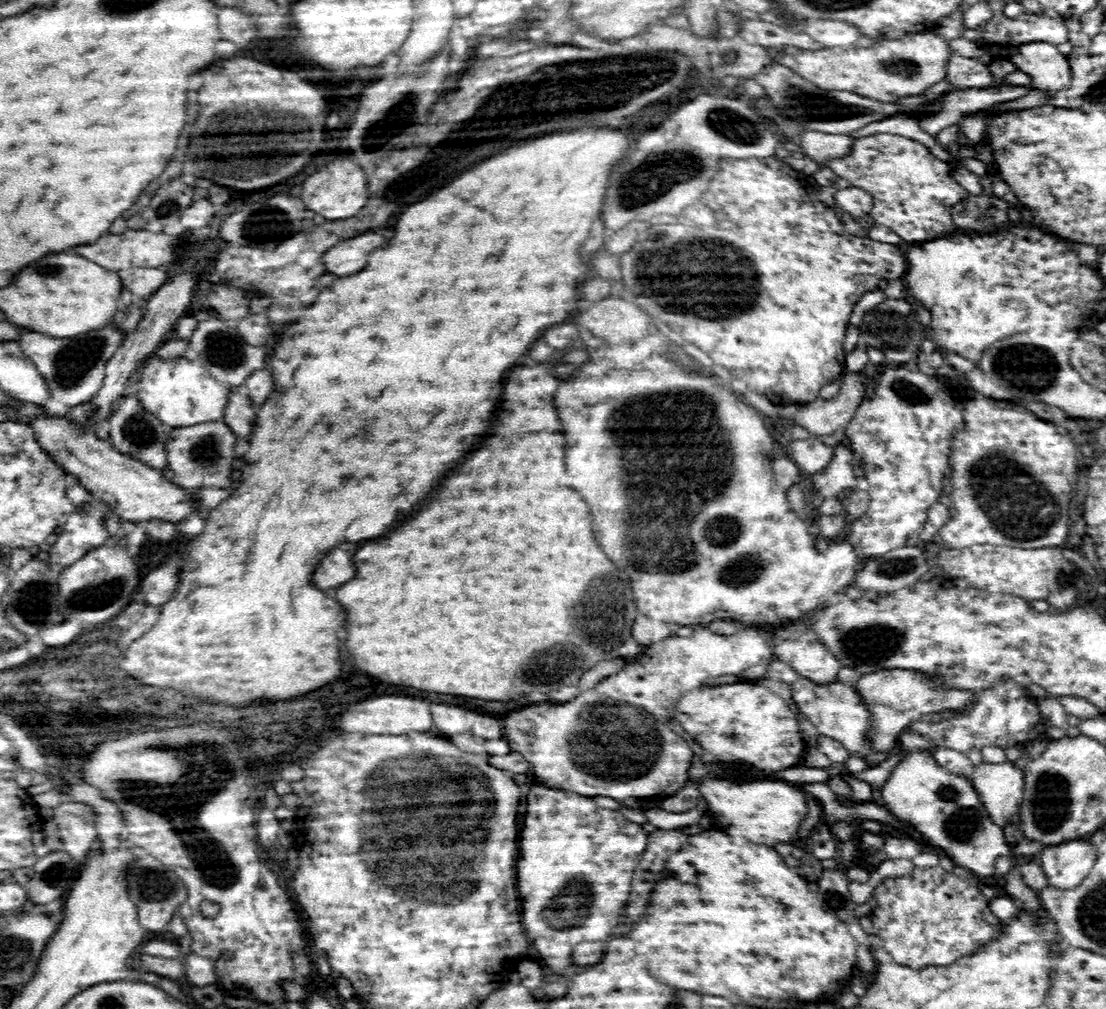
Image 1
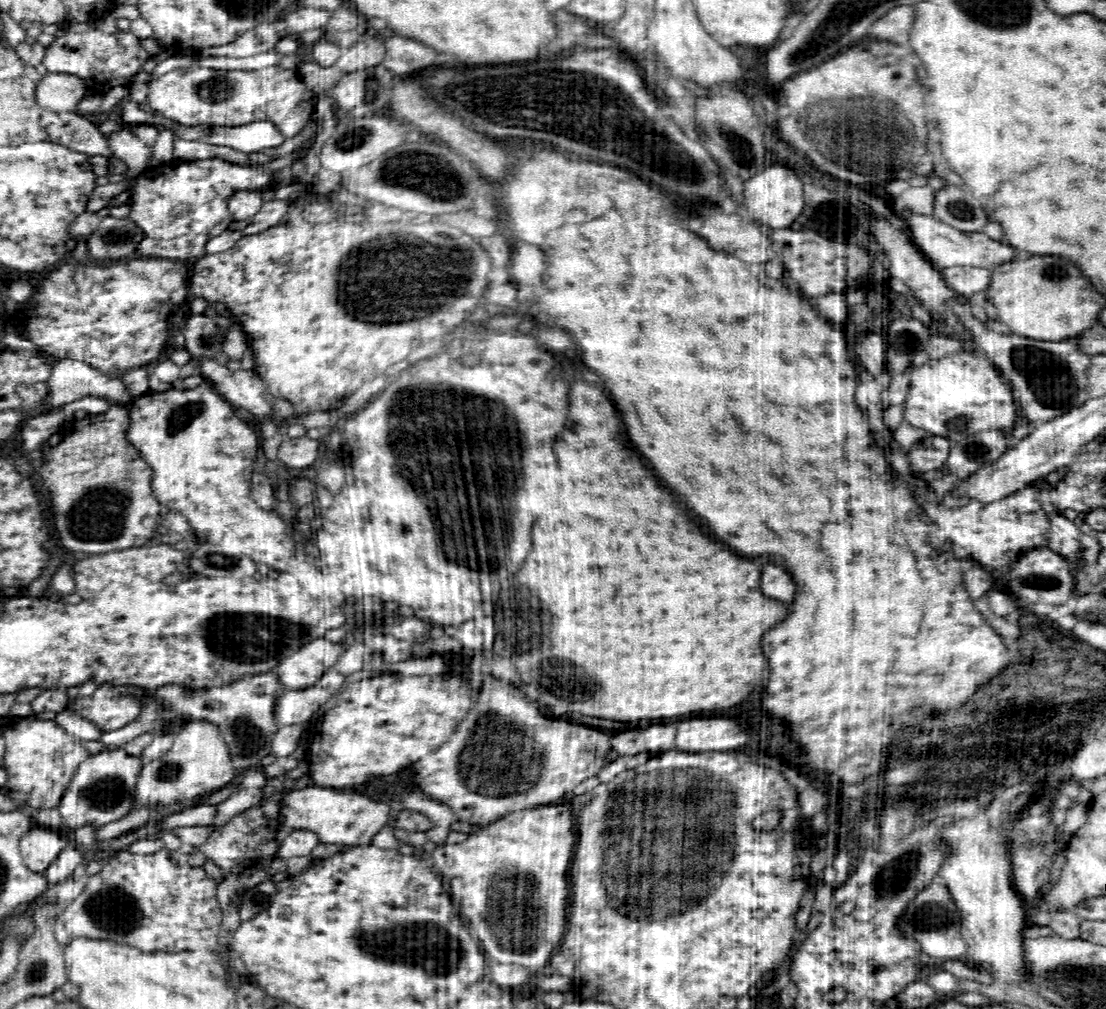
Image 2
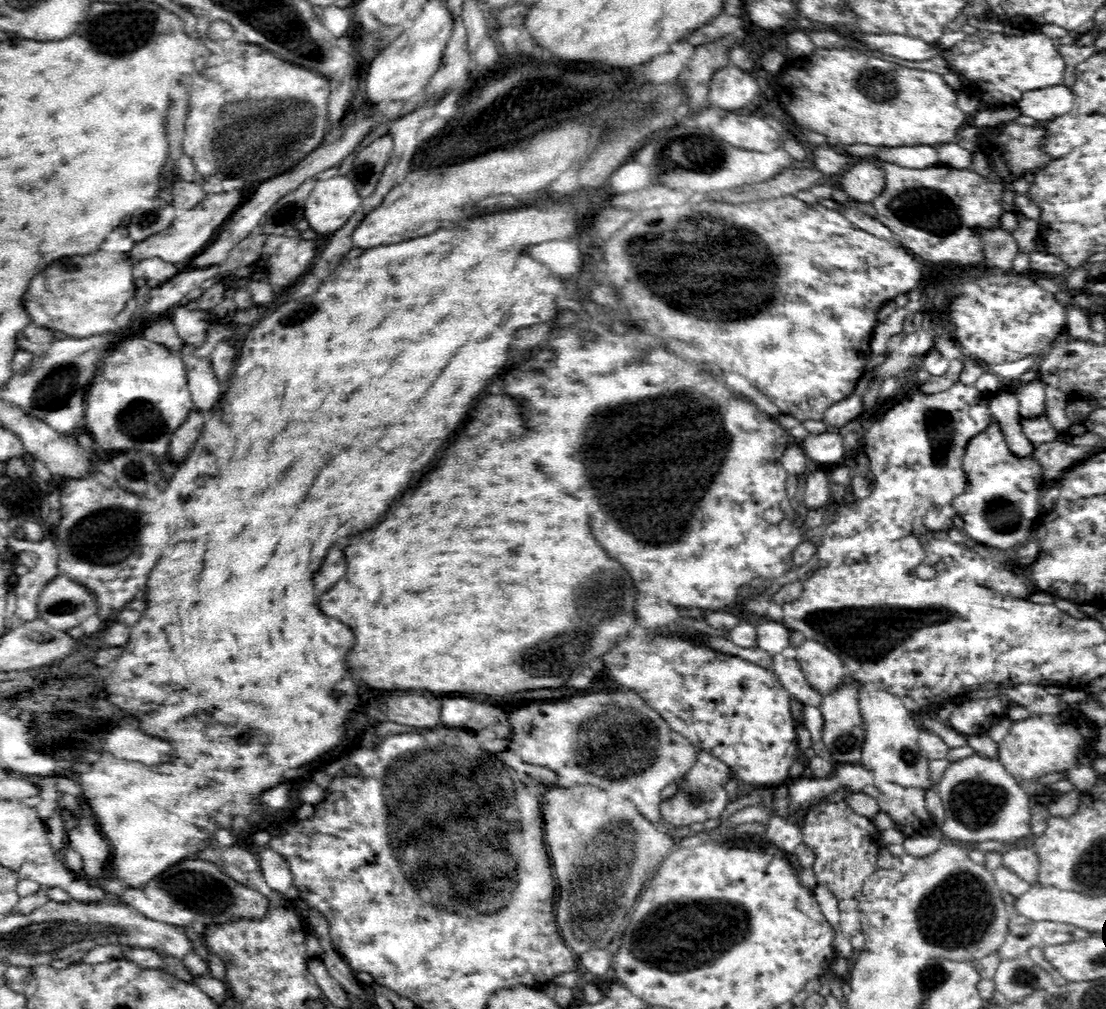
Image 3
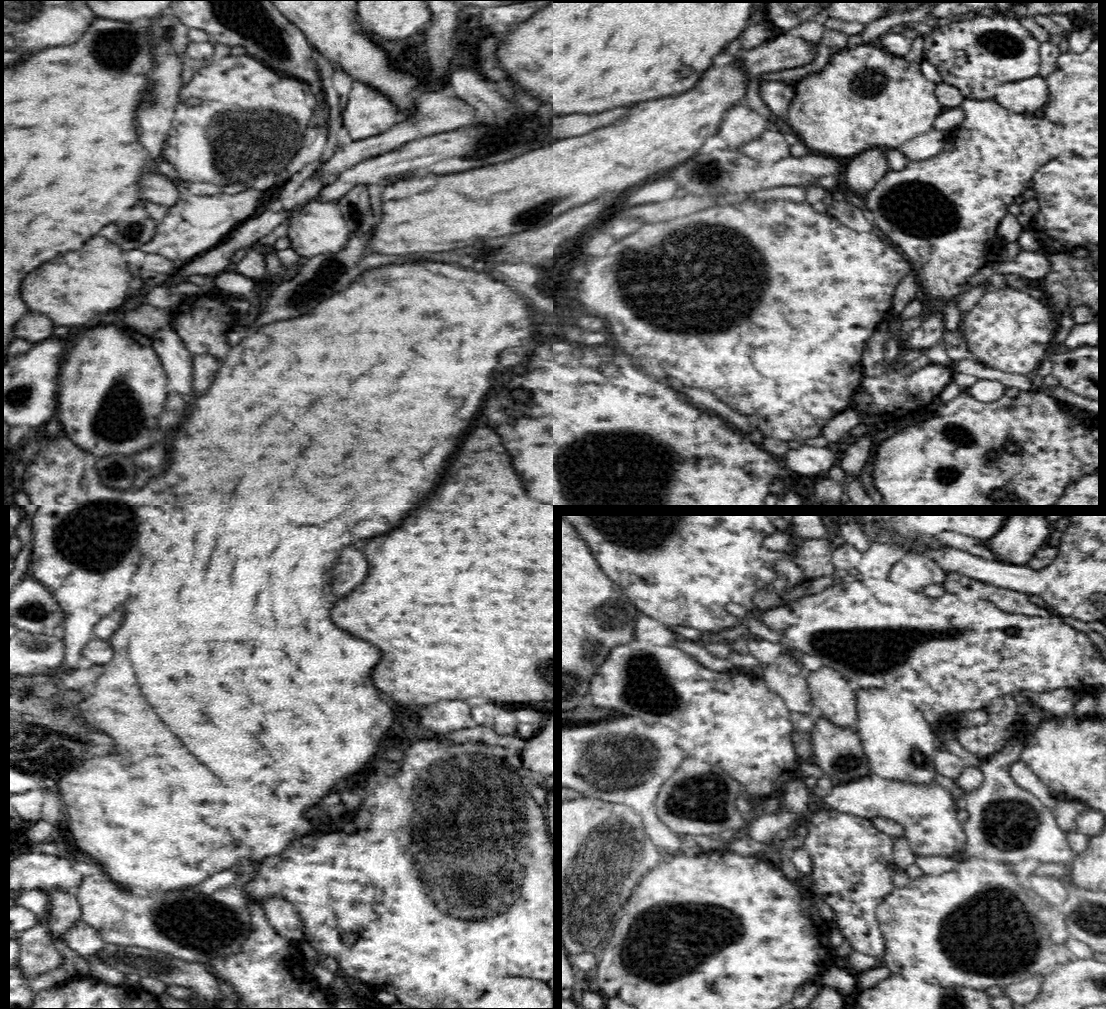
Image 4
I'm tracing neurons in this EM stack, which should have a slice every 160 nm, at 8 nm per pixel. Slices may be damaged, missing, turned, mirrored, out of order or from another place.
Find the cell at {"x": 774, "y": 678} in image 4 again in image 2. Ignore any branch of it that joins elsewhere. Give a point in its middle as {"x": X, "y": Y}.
{"x": 294, "y": 706}

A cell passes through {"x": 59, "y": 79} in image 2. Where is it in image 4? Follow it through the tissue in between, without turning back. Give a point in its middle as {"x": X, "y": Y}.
{"x": 1032, "y": 93}

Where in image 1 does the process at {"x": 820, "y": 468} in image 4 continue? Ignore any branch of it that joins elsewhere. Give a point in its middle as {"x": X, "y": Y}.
{"x": 812, "y": 454}

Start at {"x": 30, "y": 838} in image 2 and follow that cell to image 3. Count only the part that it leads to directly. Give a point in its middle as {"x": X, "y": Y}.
{"x": 1024, "y": 862}

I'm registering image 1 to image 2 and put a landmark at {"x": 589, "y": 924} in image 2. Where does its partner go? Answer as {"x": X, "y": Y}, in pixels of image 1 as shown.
{"x": 503, "y": 910}

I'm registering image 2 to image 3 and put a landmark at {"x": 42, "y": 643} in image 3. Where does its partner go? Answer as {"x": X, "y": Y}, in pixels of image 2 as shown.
{"x": 1085, "y": 623}

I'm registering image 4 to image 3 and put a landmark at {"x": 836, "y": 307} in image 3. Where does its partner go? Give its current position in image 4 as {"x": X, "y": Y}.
{"x": 824, "y": 317}

